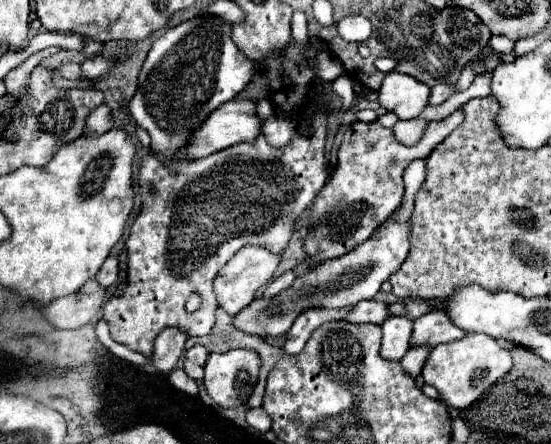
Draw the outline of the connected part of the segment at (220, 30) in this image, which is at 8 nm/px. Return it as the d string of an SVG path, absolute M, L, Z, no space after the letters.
M195 16L191 20L181 22L179 26L167 30L161 38L157 38L147 54L147 60L139 72L139 88L135 96L129 102L129 112L135 118L135 122L145 128L151 136L151 154L161 160L167 168L173 164L185 162L187 158L185 148L189 144L189 138L201 124L209 118L213 110L217 110L221 104L233 100L259 72L259 64L251 58L247 58L237 44L231 38L231 24L223 22L219 16Z

